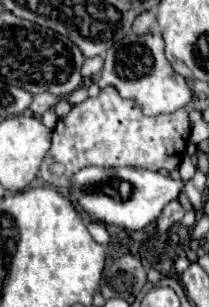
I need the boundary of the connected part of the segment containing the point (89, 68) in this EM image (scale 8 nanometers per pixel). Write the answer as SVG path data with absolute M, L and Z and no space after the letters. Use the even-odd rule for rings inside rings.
M100 56L86 58L86 60L84 60L84 64L82 64L82 76L84 76L84 78L90 78L90 76L98 74L98 72L102 70L102 64L104 64L104 60L102 60Z

